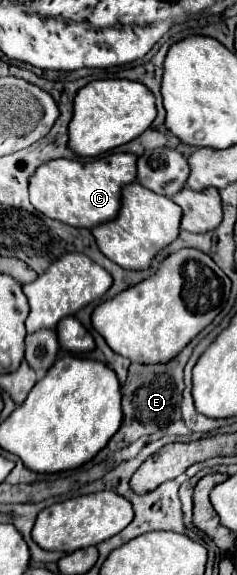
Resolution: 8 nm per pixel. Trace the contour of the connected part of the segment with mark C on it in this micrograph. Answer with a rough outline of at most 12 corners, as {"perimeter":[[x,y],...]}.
{"perimeter":[[134,154],[50,160],[30,202],[74,228],[110,222]]}

